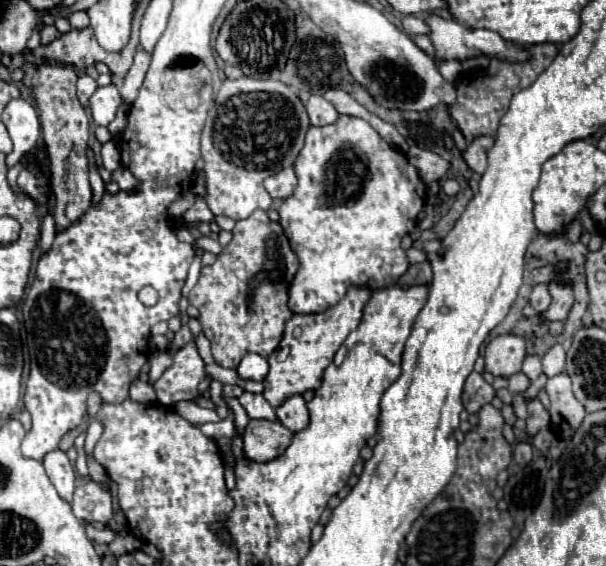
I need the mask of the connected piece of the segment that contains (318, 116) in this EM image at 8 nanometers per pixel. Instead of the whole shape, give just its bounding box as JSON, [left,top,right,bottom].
[306,95,340,125]

